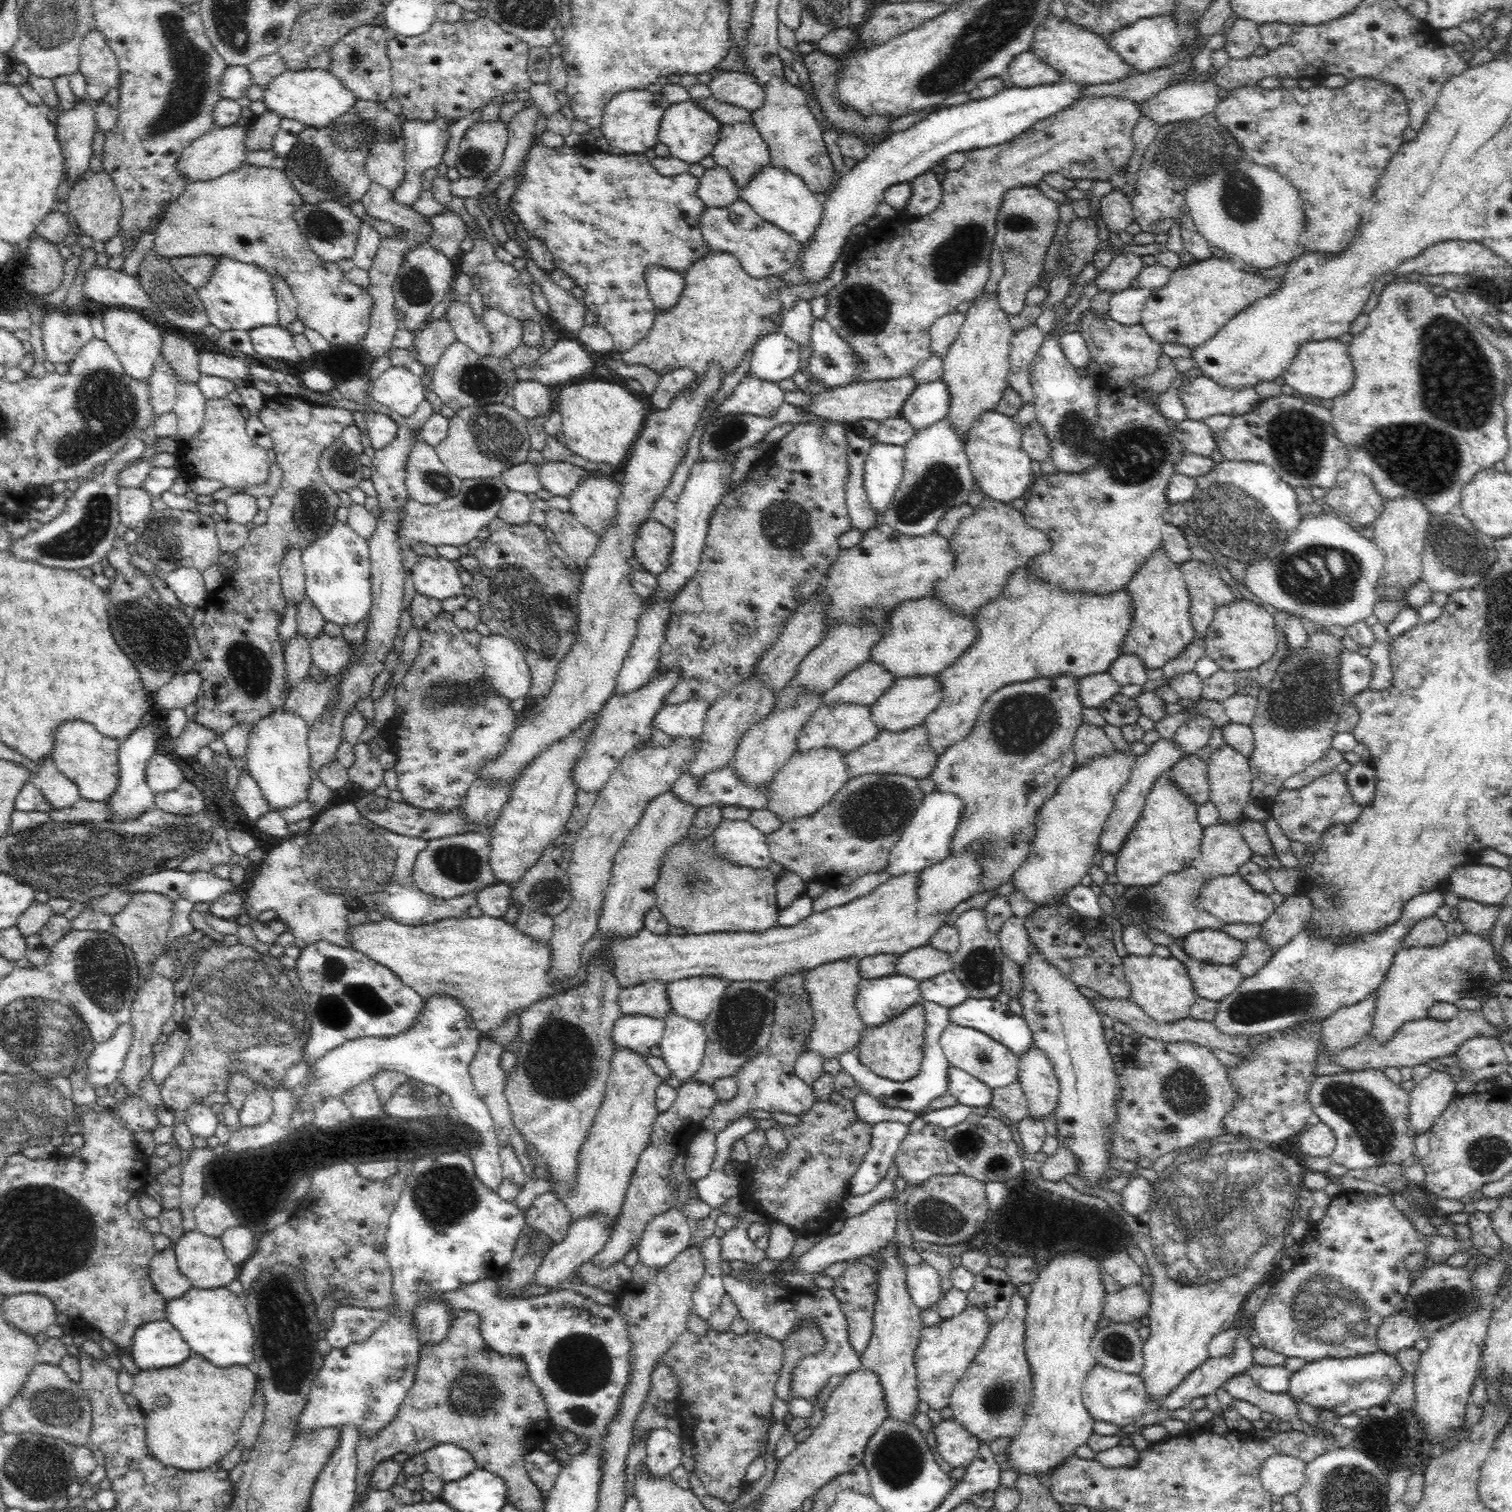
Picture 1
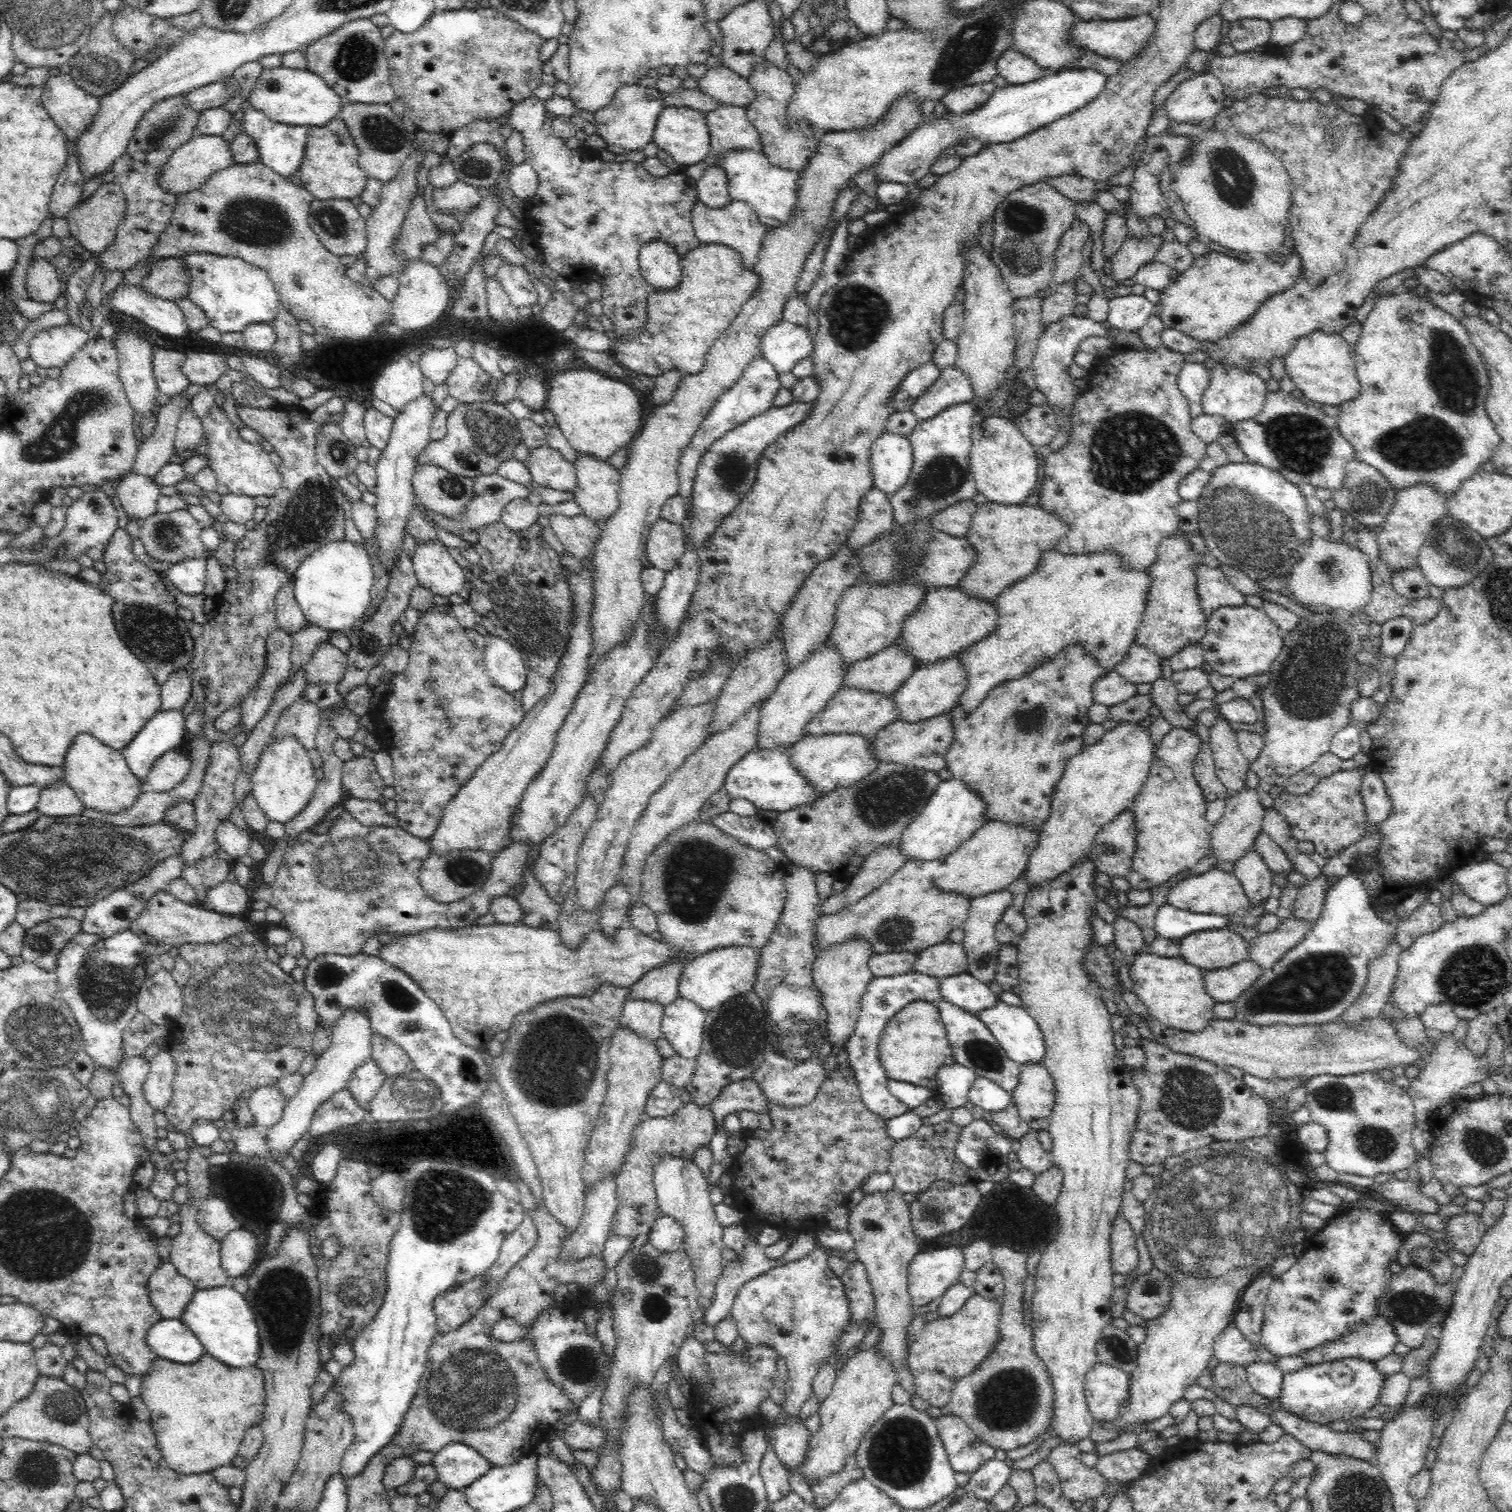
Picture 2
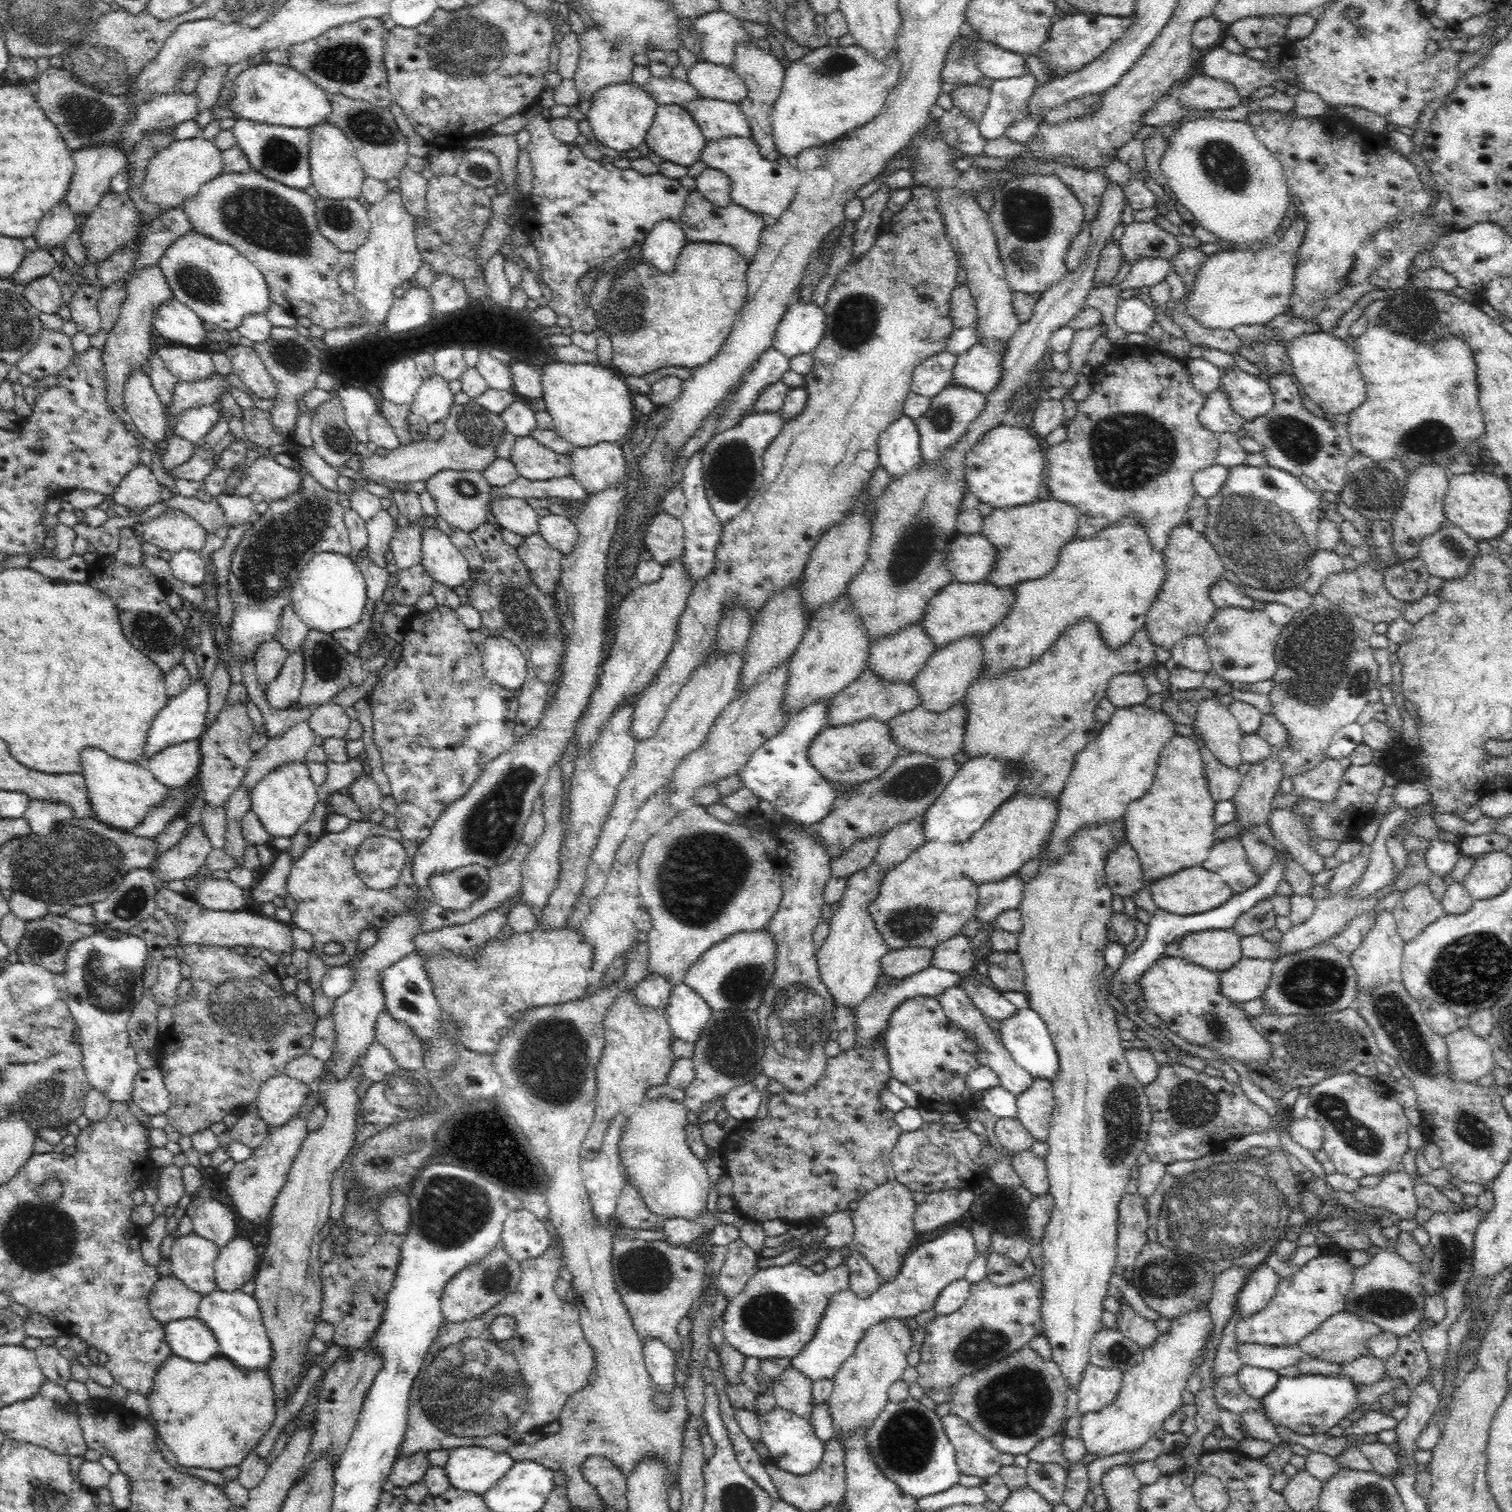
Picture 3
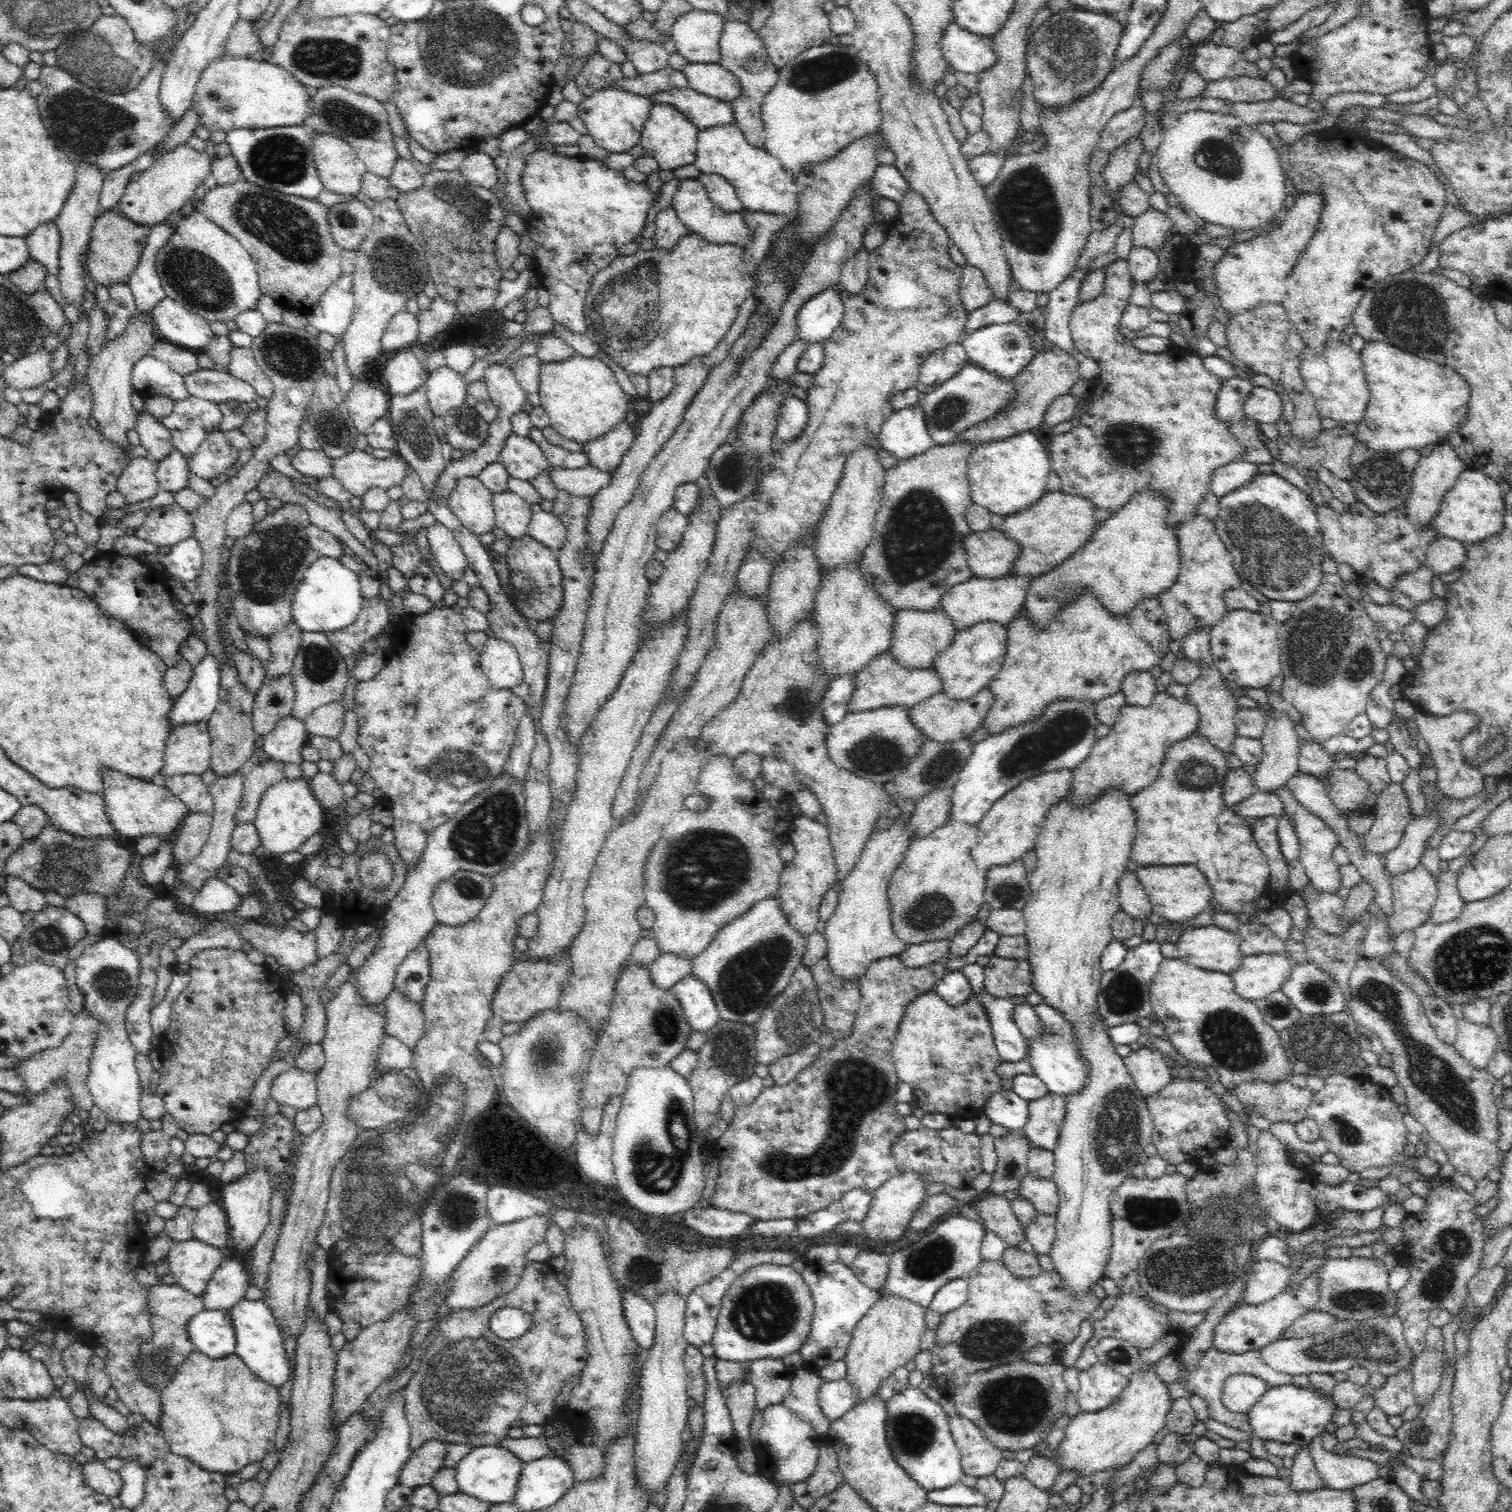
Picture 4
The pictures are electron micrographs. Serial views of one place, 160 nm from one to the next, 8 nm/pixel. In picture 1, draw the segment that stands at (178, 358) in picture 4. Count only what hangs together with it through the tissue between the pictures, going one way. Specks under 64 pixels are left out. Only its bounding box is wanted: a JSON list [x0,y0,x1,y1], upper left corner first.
[199,352,252,382]

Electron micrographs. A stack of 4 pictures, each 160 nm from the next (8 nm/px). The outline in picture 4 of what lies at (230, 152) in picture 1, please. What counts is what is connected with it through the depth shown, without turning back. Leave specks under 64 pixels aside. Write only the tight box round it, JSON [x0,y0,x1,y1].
[116,142,214,227]

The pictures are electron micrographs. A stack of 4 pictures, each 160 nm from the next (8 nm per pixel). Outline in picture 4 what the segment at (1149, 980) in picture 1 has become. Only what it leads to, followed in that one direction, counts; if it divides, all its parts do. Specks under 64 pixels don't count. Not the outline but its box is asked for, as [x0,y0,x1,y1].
[1151,957,1292,1089]

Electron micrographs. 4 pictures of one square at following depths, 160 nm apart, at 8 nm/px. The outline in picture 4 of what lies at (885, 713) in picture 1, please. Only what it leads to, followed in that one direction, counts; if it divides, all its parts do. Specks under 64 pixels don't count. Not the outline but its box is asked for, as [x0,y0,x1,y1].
[929,621,1007,699]

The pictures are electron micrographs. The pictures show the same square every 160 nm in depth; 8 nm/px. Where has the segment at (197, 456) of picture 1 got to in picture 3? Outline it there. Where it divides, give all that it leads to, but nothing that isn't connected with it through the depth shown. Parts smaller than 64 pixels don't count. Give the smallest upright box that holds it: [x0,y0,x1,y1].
[229,456,302,503]

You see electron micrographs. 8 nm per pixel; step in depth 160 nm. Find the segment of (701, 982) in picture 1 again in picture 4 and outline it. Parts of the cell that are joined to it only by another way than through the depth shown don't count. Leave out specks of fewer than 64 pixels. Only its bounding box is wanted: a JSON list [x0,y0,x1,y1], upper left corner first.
[689,898,807,1024]

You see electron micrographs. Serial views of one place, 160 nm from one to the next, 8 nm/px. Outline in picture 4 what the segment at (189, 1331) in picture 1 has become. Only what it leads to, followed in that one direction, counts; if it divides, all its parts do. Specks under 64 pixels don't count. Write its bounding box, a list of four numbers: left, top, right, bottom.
[224,1297,290,1387]

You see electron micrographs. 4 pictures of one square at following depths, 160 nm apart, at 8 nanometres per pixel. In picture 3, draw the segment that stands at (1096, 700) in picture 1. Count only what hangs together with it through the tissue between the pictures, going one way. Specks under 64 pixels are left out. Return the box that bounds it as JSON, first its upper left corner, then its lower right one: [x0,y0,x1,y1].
[1104,673,1148,709]

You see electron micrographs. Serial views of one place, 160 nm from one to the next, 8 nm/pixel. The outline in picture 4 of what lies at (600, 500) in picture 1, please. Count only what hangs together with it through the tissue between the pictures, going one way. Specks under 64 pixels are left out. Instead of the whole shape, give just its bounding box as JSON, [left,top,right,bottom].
[580,421,636,475]

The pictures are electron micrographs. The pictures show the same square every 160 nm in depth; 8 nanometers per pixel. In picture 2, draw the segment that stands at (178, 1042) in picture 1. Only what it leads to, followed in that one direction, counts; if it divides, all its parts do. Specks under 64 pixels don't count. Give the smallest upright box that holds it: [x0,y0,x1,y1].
[143,1048,176,1110]

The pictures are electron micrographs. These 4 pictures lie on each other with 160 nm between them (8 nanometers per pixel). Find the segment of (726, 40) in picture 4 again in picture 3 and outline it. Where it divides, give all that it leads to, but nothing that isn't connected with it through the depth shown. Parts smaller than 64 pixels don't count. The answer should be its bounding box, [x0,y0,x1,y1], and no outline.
[732,42,794,165]

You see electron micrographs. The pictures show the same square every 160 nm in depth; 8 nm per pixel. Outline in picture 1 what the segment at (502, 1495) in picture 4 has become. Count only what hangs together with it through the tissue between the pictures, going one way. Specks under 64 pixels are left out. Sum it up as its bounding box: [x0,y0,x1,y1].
[422,1443,477,1482]

